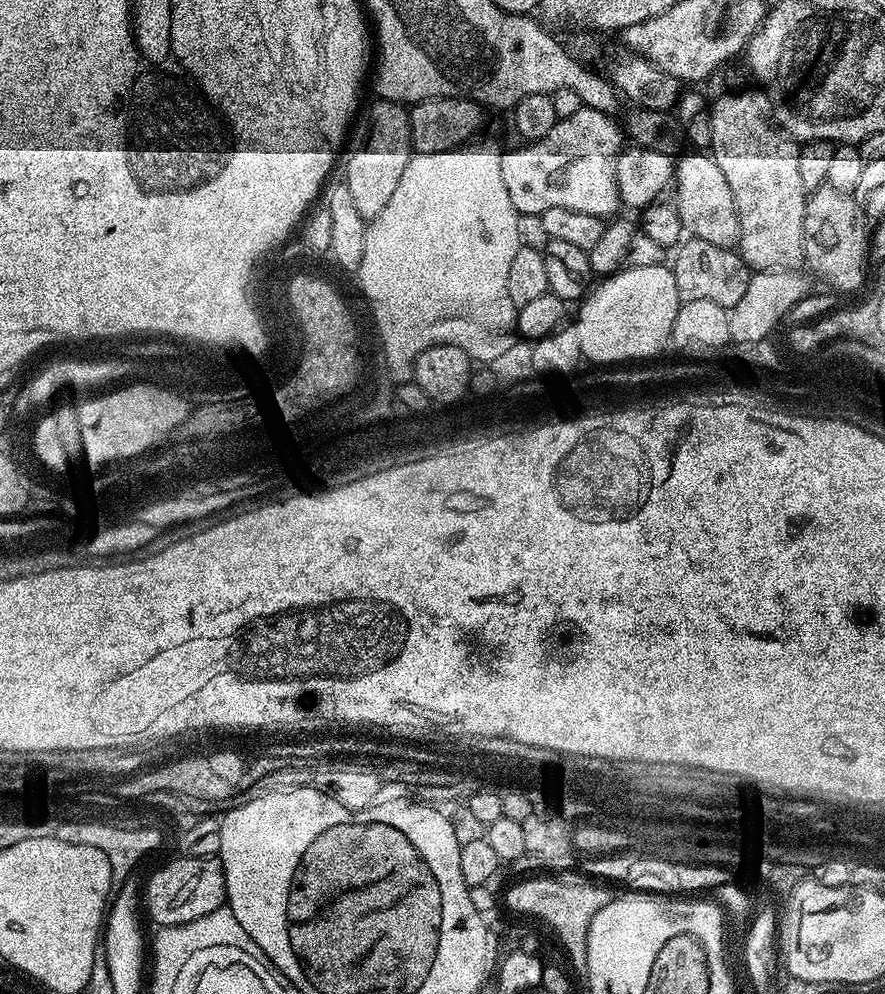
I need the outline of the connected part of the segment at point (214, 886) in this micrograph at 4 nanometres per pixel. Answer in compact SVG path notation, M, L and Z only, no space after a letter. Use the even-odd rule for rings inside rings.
M181 856L164 864L142 888L142 900L148 903L148 916L160 928L194 922L214 910L225 907L228 891L224 868L216 856Z

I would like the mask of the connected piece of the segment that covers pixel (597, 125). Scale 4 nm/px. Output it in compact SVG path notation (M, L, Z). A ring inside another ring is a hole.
M583 107L578 114L570 114L570 118L557 120L554 130L550 130L546 138L521 143L521 148L512 148L509 152L501 151L502 183L506 185L514 210L522 215L541 216L546 210L566 206L566 210L579 210L582 214L615 217L619 213L616 211L622 208L616 185L616 158L625 147L626 136L621 125L619 128L612 119L607 112Z

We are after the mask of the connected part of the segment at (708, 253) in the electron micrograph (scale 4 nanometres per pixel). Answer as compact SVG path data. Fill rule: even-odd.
M688 238L675 249L674 255L670 267L681 301L709 301L729 309L744 297L746 286L750 286L753 269L740 257L736 248L713 246L711 242Z

